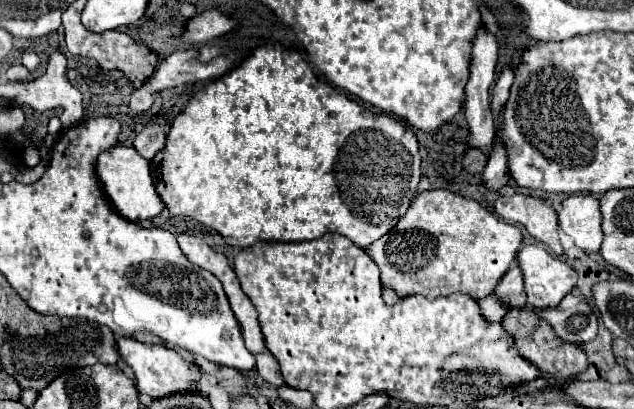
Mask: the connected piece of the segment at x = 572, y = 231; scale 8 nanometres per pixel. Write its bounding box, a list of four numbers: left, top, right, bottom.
[558,194,602,252]

